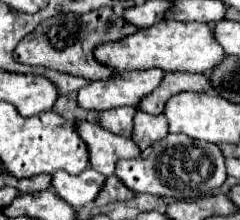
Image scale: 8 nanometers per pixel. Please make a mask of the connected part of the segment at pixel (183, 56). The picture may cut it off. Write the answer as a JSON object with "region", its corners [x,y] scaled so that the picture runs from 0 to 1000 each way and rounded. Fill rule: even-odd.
{"region":[[[667,95],[617,132],[583,132],[525,177],[408,205],[392,223],[392,259],[408,286],[475,323],[567,323],[567,314],[633,314],[658,305],[675,323],[783,323],[817,332],[833,314],[900,305],[933,241],[917,205],[883,177],[875,114],[850,105],[758,105],[758,95]],[[825,305],[825,314],[817,314]]]}

